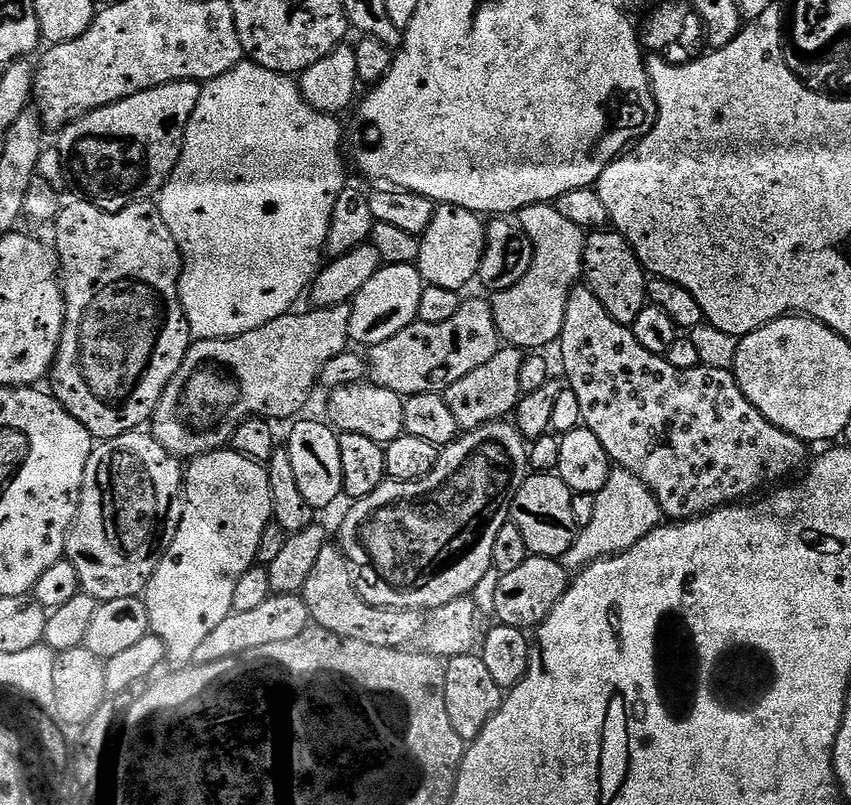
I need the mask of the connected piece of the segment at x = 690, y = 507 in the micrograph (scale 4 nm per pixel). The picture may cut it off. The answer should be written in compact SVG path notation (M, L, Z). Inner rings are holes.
M577 286L573 288L569 295L569 300L566 302L565 321L558 339L559 346L560 356L564 359L564 372L568 375L566 384L578 396L583 427L589 428L597 436L598 442L602 442L602 450L606 450L606 454L611 458L613 465L622 467L627 472L633 472L637 478L648 485L649 490L658 502L661 513L669 521L694 520L697 516L704 515L705 512L713 512L715 508L723 508L729 504L743 501L745 498L751 497L748 495L755 488L762 487L767 480L776 480L779 476L790 475L791 472L797 471L796 473L799 473L809 463L809 445L803 440L786 434L786 430L770 423L742 394L735 375L729 369L701 366L690 370L678 370L678 366L670 366L668 359L646 350L642 346L642 342L638 342L638 338L634 338L629 325L614 322L614 318L610 318L610 314L606 314L602 302L598 302L598 298L587 286Z

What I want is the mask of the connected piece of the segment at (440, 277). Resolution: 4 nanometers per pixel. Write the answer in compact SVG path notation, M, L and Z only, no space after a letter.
M439 205L426 226L424 235L419 237L420 253L414 257L416 268L425 285L442 286L442 290L460 292L468 283L480 275L482 254L486 246L485 221L479 215L462 206Z

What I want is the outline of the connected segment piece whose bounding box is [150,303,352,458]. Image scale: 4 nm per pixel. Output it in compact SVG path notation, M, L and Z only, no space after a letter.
M351 303L343 304L337 308L311 311L305 314L304 320L299 320L296 314L289 314L282 318L274 318L274 322L266 322L266 326L262 326L258 330L250 330L250 334L242 334L229 340L196 340L192 343L188 348L188 353L182 362L182 366L178 366L178 374L174 374L174 378L166 386L158 406L152 412L150 431L153 438L172 456L177 458L185 458L184 456L195 458L205 456L208 452L221 451L231 441L232 435L238 430L238 426L243 420L259 418L269 422L277 422L276 420L289 419L288 421L291 421L293 418L299 417L303 413L300 411L307 406L308 399L312 396L312 391L317 391L320 371L324 369L326 362L330 362L330 358L338 358L343 352L349 351L350 348L348 331L350 330L350 314L352 313Z

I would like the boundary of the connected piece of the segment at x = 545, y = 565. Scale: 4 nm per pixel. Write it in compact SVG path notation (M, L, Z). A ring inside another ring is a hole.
M529 555L528 560L518 570L502 576L495 595L495 619L502 624L525 630L539 629L545 618L552 613L554 606L570 583L569 569L559 559L550 556Z

